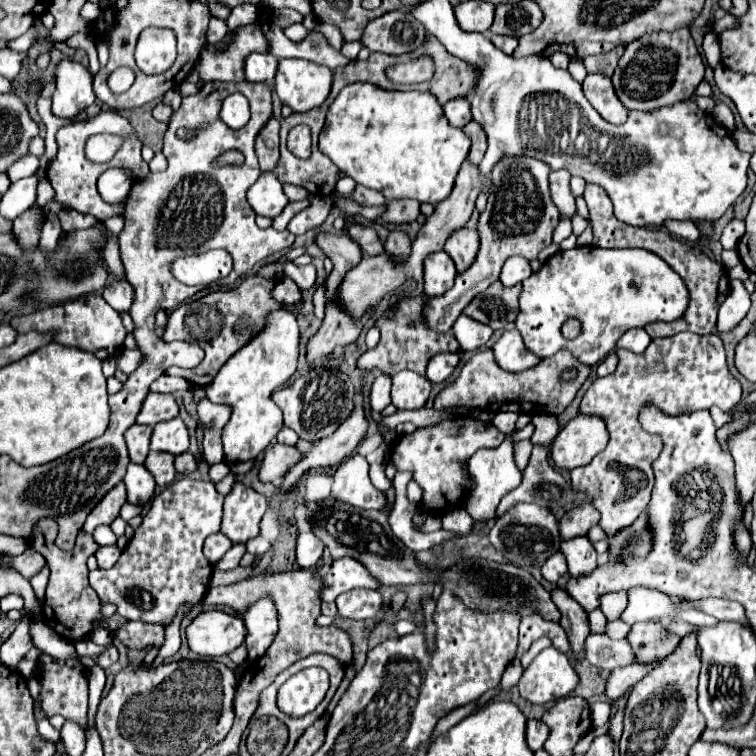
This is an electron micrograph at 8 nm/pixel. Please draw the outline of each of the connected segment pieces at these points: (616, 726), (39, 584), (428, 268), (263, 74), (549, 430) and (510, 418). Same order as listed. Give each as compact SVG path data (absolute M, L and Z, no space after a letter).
M620 698L618 700L618 712L616 712L616 716L612 718L612 722L610 722L610 736L618 742L620 740L620 734L622 734L622 718L624 718L624 706L626 706L626 700L624 698Z
M48 566L40 572L40 574L36 574L32 580L30 580L30 584L32 584L32 588L34 588L34 594L36 594L36 600L42 604L44 600L44 590L46 590L46 582L48 582Z
M434 252L424 260L424 292L428 296L442 296L452 288L454 278L456 266L446 252Z
M254 52L246 58L244 74L248 82L272 82L276 76L276 68L278 68L278 58L274 58L272 54Z
M532 416L532 426L534 426L534 434L532 434L532 444L540 444L540 446L548 446L550 444L550 436L558 434L558 422L554 416Z
M498 412L498 414L494 416L492 424L494 424L500 432L504 432L504 434L512 434L512 432L514 432L514 424L516 424L516 418L518 418L516 412Z

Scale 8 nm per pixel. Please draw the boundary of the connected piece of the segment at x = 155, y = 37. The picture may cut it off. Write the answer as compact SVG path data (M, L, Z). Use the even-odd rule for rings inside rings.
M146 28L138 36L134 60L144 74L166 72L176 60L176 36L170 28Z

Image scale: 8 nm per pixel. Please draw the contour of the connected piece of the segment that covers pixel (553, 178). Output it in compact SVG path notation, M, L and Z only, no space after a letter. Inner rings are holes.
M564 170L550 172L550 192L552 192L552 200L556 202L562 216L576 214L574 196L570 192L570 172L564 172Z

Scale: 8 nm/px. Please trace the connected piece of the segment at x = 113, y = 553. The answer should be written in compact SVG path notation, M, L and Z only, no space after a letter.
M102 546L98 552L96 552L96 558L98 558L98 566L100 568L112 568L116 564L116 560L120 558L122 550L118 546Z

